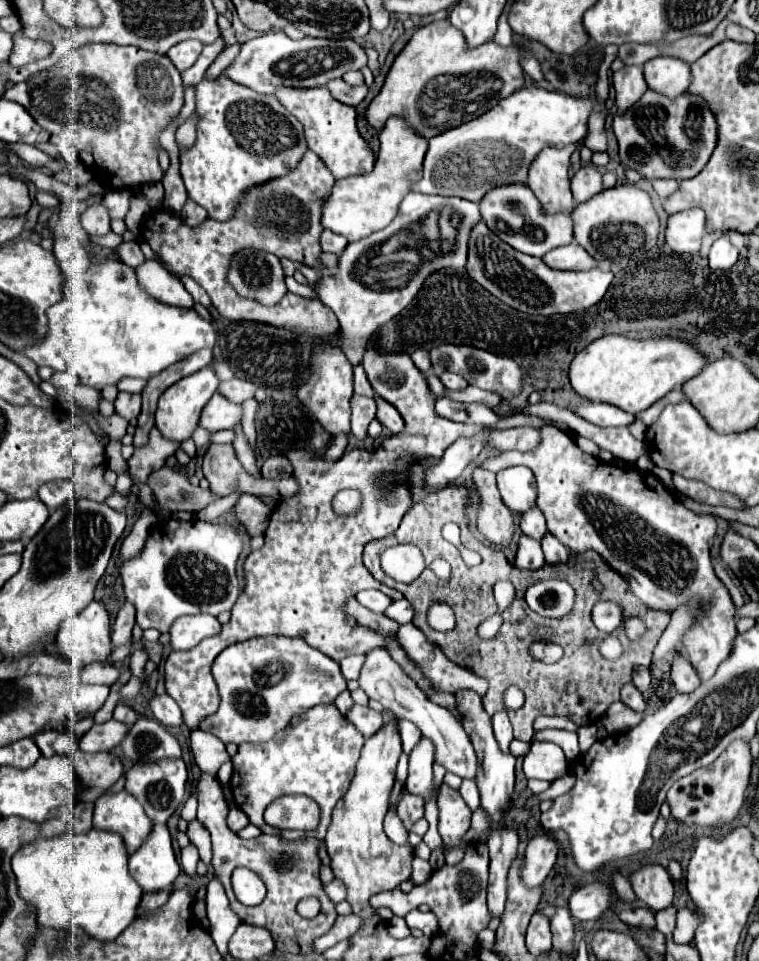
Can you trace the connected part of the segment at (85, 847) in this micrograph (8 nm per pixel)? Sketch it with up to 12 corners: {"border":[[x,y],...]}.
{"border":[[117,833],[37,839],[19,897],[53,929],[113,941],[141,887]]}

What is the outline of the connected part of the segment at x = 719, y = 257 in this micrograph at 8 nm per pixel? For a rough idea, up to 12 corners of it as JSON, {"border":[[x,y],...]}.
{"border":[[721,235],[709,251],[711,269],[731,269],[739,251],[727,235]]}

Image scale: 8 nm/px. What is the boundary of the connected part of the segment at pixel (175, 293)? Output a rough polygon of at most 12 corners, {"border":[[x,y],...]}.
{"border":[[147,259],[137,267],[141,287],[167,305],[193,307],[183,283]]}

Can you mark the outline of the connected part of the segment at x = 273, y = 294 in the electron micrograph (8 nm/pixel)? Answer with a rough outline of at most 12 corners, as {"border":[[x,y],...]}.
{"border":[[239,251],[229,283],[241,297],[275,305],[287,293],[279,259]]}

